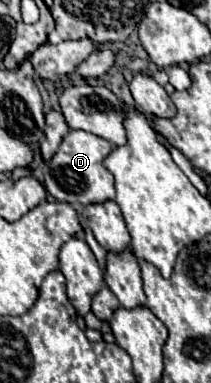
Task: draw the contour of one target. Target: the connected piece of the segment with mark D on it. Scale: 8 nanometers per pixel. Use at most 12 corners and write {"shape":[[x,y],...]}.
{"shape":[[70,131],[44,185],[66,203],[114,199],[112,145]]}

